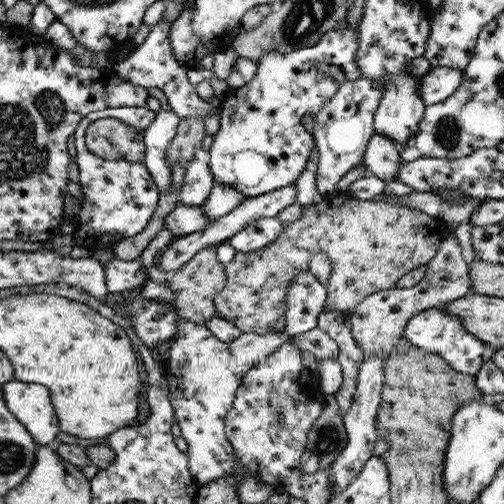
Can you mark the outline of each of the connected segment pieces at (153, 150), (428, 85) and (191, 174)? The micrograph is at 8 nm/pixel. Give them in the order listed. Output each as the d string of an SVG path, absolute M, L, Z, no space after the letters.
M162 109L156 113L152 124L142 132L146 147L144 164L152 174L160 196L164 196L164 193L170 189L170 182L172 182L166 151L171 148L172 139L178 133L180 119L172 109Z
M431 67L419 83L420 97L425 105L444 102L456 93L462 82L465 82L464 71L448 67Z
M192 160L187 165L182 188L180 189L180 204L200 206L206 202L214 188L215 180L208 163Z

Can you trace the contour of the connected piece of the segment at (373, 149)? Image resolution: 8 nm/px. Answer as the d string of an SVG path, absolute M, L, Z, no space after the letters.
M373 132L366 151L363 164L367 166L369 174L382 179L384 185L396 180L396 173L400 171L400 147L390 137Z

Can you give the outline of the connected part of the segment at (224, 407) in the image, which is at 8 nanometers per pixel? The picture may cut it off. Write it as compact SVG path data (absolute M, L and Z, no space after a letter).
M178 316L178 332L174 334L169 340L172 341L170 344L170 358L168 358L168 363L166 363L166 373L169 374L170 381L170 398L173 401L174 409L177 410L177 422L182 430L182 435L180 437L181 442L185 445L187 450L187 456L190 458L190 471L198 478L198 483L208 483L216 480L217 478L223 477L228 473L234 474L234 447L232 443L229 442L228 435L225 431L225 419L228 417L229 410L233 408L233 401L237 398L237 390L241 386L242 380L244 380L244 376L249 372L250 369L253 368L254 365L257 365L259 362L262 362L270 356L270 354L274 353L274 351L278 348L281 348L282 345L288 341L290 336L286 334L284 331L282 332L269 332L266 334L256 334L256 333L242 333L236 340L232 340L232 342L222 342L222 340L218 340L216 336L212 335L207 326L205 324L198 324L198 322L188 322L188 320L184 320L182 316Z

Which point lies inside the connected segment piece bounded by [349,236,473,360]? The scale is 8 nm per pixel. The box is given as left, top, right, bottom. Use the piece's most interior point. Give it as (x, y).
(377, 323)

